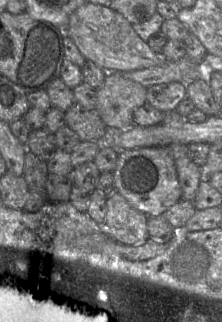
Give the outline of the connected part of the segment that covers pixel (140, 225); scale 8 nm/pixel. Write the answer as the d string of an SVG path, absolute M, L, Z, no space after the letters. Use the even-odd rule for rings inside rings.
M117 190L107 196L104 222L106 233L123 245L138 245L148 240L148 216L134 208Z

